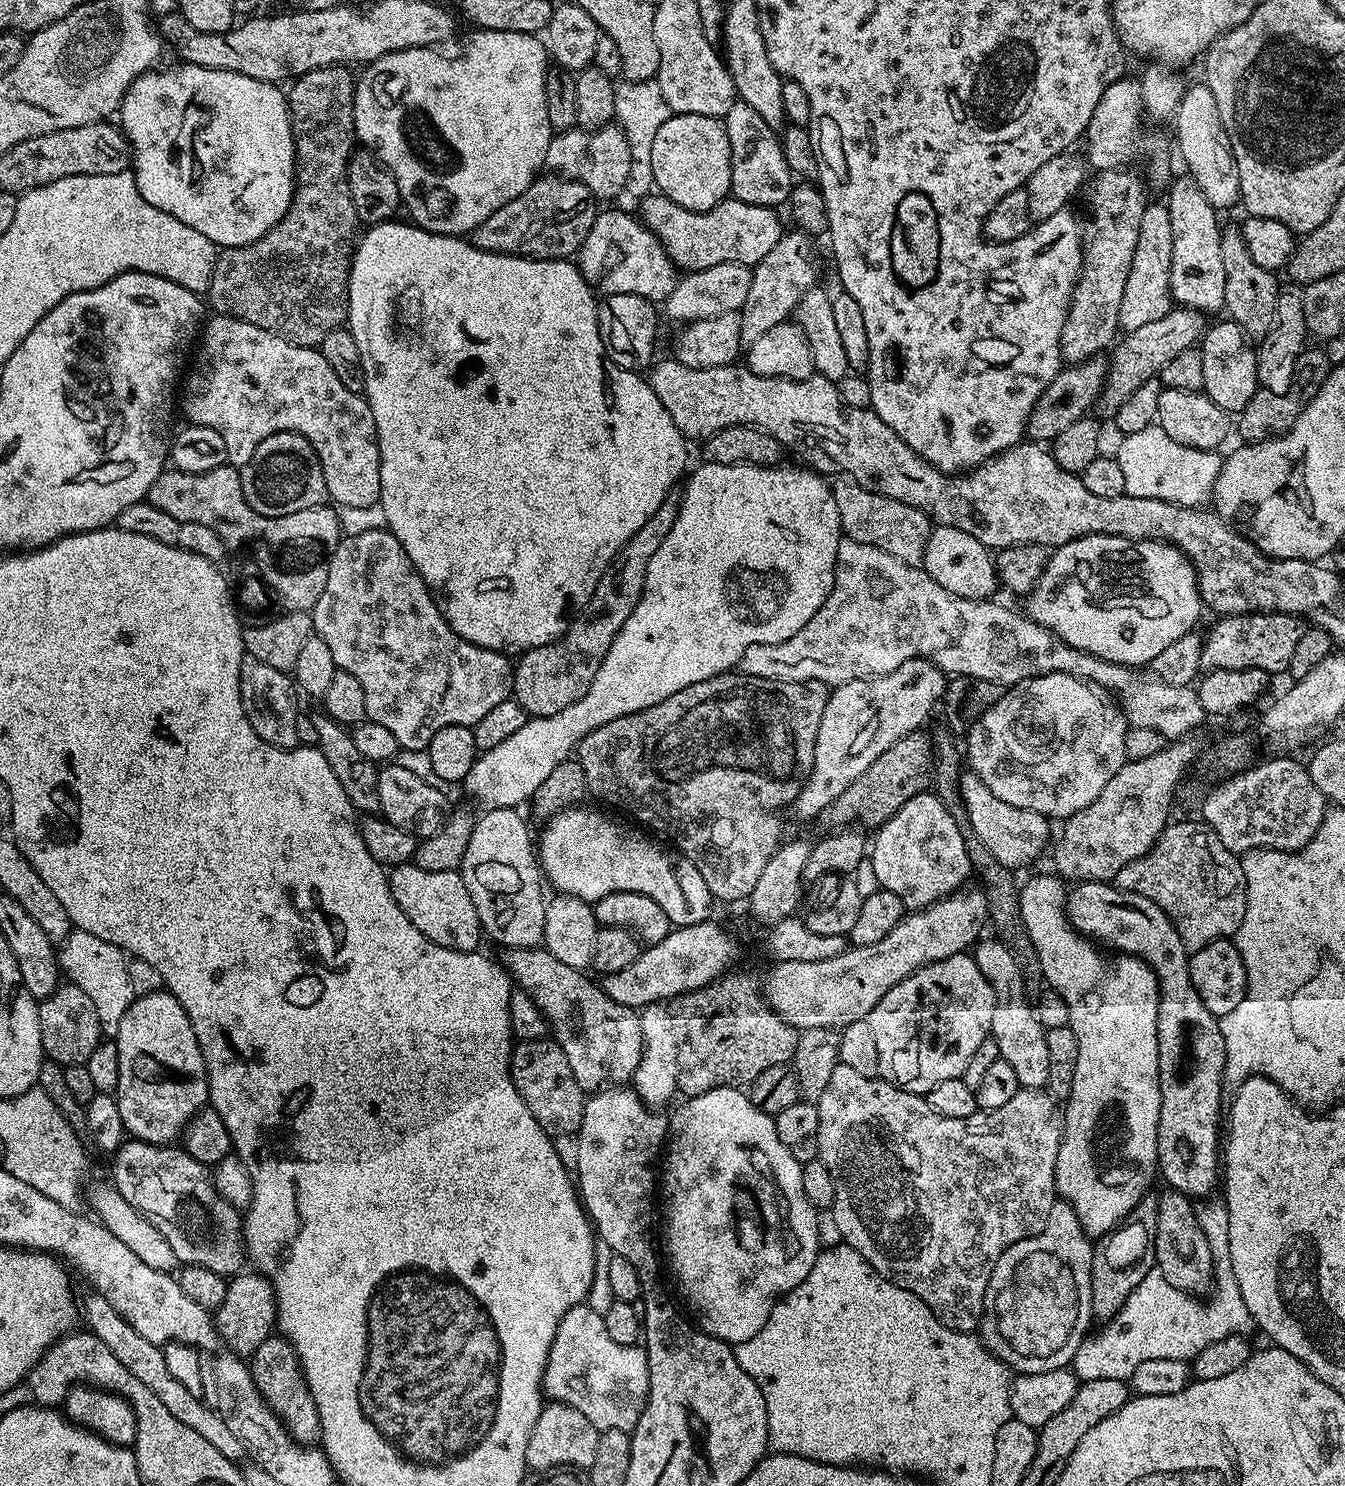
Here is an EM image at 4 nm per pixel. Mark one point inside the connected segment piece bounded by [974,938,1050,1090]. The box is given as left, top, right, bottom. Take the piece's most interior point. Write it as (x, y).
(1021, 1039)

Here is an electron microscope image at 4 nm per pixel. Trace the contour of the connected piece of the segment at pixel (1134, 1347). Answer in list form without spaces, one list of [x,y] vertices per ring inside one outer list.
[[[1217,1202],[1201,1207],[1198,1215],[1206,1234],[1206,1242],[1210,1242],[1212,1251],[1212,1300],[1203,1304],[1196,1300],[1200,1298],[1195,1295],[1178,1290],[1178,1286],[1170,1286],[1170,1282],[1166,1282],[1166,1278],[1158,1270],[1146,1274],[1146,1278],[1138,1282],[1130,1298],[1126,1298],[1122,1310],[1118,1310],[1116,1317],[1101,1327],[1104,1329],[1100,1336],[1089,1335],[1082,1346],[1078,1346],[1070,1368],[1081,1381],[1094,1378],[1118,1378],[1127,1381],[1134,1370],[1138,1370],[1142,1362],[1150,1362],[1150,1358],[1174,1358],[1190,1362],[1199,1352],[1206,1350],[1210,1342],[1243,1336],[1253,1331],[1252,1315],[1250,1310],[1246,1310],[1246,1302],[1242,1302],[1242,1294],[1238,1290],[1238,1282],[1234,1278],[1230,1262],[1228,1209],[1223,1203]]]

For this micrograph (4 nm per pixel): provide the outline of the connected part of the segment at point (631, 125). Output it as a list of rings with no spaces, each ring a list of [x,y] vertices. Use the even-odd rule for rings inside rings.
[[[643,80],[638,83],[623,81],[617,85],[615,92],[615,121],[623,130],[627,146],[630,147],[631,156],[630,177],[626,178],[624,192],[626,196],[634,197],[634,200],[644,199],[655,187],[650,161],[651,147],[654,146],[655,135],[658,134],[659,127],[671,115],[668,103],[662,96],[661,86],[656,80]]]

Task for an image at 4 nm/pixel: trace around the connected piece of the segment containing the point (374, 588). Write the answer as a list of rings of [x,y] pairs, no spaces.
[[[387,528],[366,530],[366,534],[344,536],[334,545],[331,552],[332,557],[327,557],[326,560],[328,566],[326,586],[310,613],[313,633],[322,637],[326,646],[330,646],[330,654],[334,654],[334,662],[337,668],[354,674],[358,678],[358,682],[362,682],[362,694],[366,694],[367,719],[378,722],[378,726],[386,726],[386,730],[390,730],[390,734],[394,734],[396,743],[401,749],[410,751],[427,749],[430,738],[434,738],[434,734],[438,734],[438,730],[442,730],[442,726],[472,728],[488,711],[494,710],[494,706],[498,706],[498,702],[512,696],[513,661],[504,652],[495,652],[489,648],[474,646],[470,642],[466,642],[466,638],[462,638],[448,625],[446,618],[438,610],[433,593],[418,574],[418,570],[410,562],[406,550],[402,550],[402,542],[398,542],[398,538],[394,538],[394,534]]]

